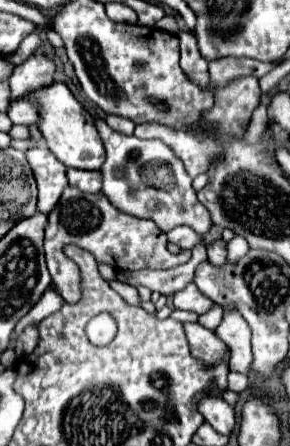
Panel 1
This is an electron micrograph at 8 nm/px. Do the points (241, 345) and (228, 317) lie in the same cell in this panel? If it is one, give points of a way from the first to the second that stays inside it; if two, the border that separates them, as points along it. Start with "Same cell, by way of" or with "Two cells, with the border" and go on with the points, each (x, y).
Same cell, by way of (241, 330)

